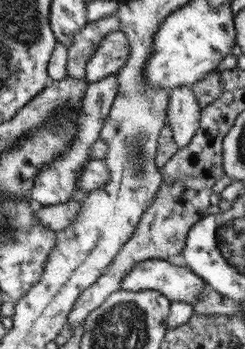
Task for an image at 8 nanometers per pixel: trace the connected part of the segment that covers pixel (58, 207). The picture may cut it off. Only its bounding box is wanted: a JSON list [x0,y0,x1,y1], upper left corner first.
[31,200,81,232]

